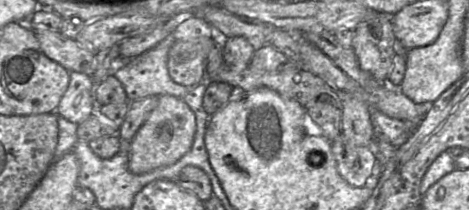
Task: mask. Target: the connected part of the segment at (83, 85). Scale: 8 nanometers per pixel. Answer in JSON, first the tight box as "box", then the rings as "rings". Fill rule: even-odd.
{"box":[56,72,97,124],"rings":[[[70,72],[70,82],[56,113],[65,119],[80,124],[97,112],[94,98],[95,84],[91,76]]]}

